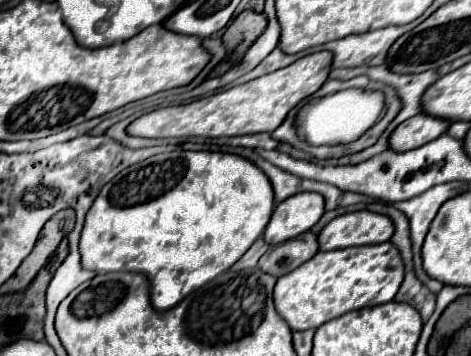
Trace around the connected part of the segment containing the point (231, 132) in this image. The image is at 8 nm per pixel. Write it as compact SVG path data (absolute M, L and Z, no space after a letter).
M317 51L305 55L291 63L285 69L277 69L269 75L263 75L255 81L231 87L223 93L215 93L203 97L199 101L155 109L151 113L135 119L127 133L133 137L235 137L235 135L251 135L251 133L271 133L275 131L287 117L287 113L305 97L313 95L329 77L333 55L329 51Z

